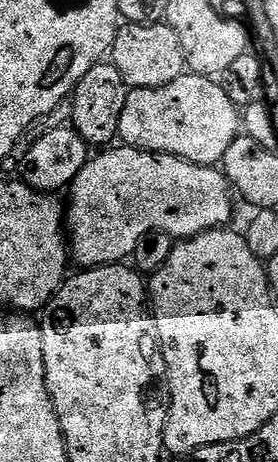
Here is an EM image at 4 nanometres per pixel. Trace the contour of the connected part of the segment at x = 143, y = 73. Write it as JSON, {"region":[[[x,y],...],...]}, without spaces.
{"region":[[[166,22],[162,24],[124,23],[115,35],[115,41],[109,53],[110,63],[121,70],[128,89],[163,88],[177,77],[188,71],[185,50],[181,50],[181,38]]]}

